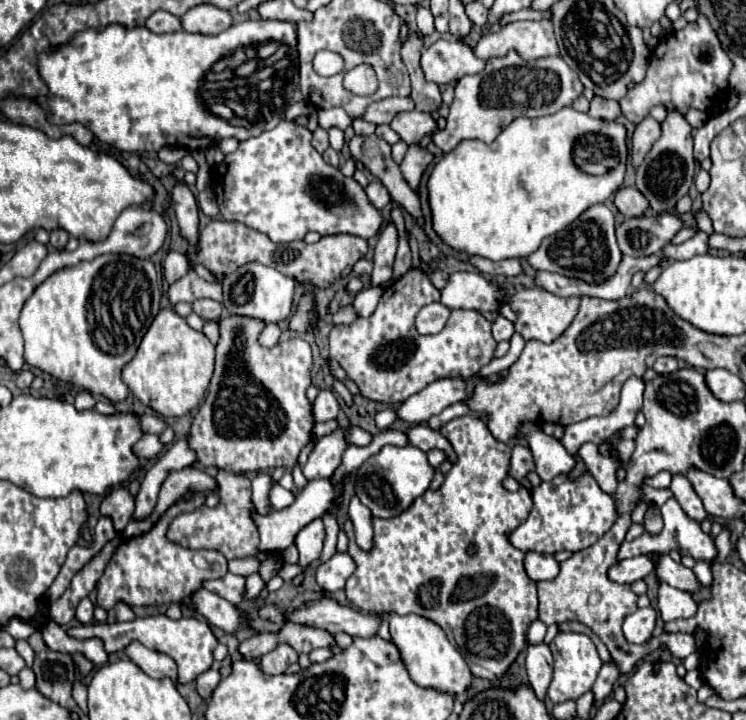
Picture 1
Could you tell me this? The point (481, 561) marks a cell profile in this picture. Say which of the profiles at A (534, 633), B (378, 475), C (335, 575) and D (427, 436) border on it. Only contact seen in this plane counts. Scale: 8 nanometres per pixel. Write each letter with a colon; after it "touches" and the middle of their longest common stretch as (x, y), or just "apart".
A: touches (528, 629)
B: touches (404, 509)
C: touches (353, 572)
D: touches (450, 444)

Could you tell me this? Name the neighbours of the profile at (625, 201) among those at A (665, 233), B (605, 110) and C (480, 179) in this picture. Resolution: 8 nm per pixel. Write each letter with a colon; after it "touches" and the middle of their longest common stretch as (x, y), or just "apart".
A: touches (635, 216)
B: apart
C: touches (617, 190)

